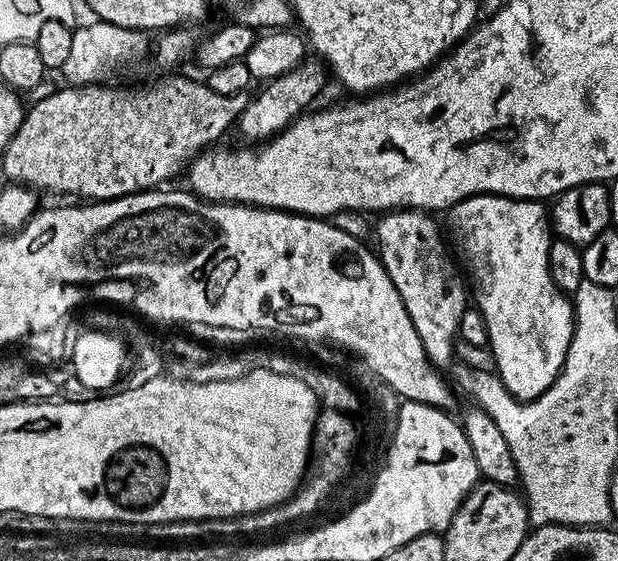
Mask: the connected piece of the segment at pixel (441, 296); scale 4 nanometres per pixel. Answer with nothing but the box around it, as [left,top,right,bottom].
[373,210,469,366]

